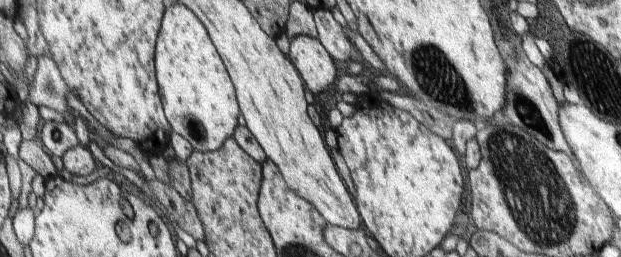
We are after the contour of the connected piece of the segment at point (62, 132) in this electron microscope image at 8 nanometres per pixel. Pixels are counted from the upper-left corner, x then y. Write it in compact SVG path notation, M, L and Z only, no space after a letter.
M65 119L46 121L41 131L41 139L45 145L45 149L51 155L57 155L60 158L70 148L81 145L78 134Z

